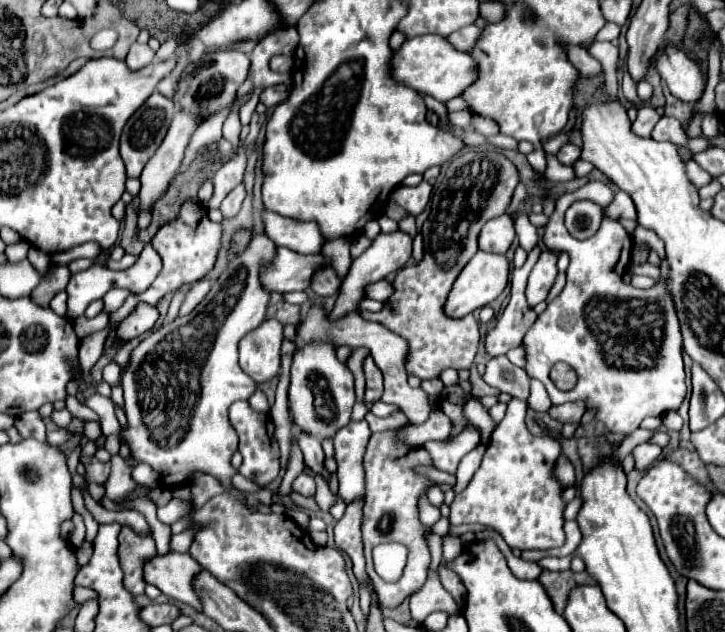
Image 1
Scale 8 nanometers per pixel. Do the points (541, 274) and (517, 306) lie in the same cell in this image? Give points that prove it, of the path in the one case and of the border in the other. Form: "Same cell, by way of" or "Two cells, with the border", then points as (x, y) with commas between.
Two cells, with the border (532, 307), (529, 306), (529, 303), (526, 299), (526, 285), (529, 274), (531, 273), (533, 266), (537, 263), (537, 260), (539, 259), (542, 250)

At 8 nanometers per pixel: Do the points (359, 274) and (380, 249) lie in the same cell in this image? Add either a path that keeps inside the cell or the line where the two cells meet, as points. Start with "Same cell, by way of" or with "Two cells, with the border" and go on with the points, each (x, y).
Same cell, by way of (371, 262)

